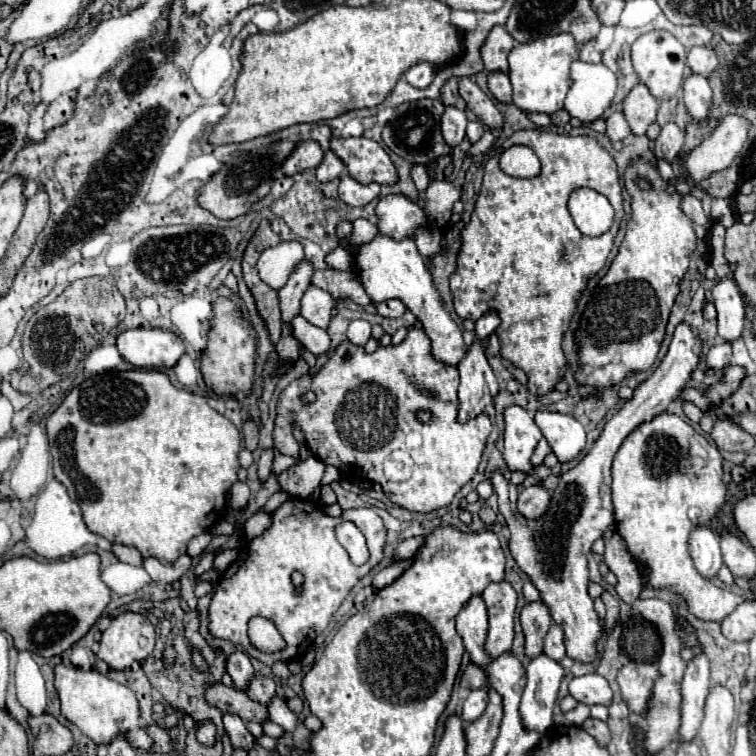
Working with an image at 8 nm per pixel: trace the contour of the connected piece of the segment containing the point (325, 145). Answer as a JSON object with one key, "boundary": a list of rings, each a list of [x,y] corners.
{"boundary":[[[316,126],[312,130],[312,140],[316,140],[324,152],[330,150],[330,140],[334,138],[334,130],[330,126]]]}

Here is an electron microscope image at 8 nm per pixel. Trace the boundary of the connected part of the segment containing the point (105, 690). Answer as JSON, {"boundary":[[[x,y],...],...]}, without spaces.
{"boundary":[[[60,664],[60,666],[56,666],[54,672],[56,672],[54,686],[56,686],[60,702],[62,702],[62,714],[72,724],[76,724],[80,728],[80,732],[84,736],[88,736],[92,742],[110,744],[116,736],[124,736],[136,752],[146,752],[154,746],[154,740],[148,736],[146,726],[142,724],[136,694],[130,688],[110,680],[108,676],[104,676],[96,670],[84,672],[80,668]]]}

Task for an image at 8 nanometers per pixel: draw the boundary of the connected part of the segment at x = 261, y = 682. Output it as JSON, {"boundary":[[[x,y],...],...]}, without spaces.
{"boundary":[[[254,676],[246,694],[250,694],[250,698],[254,698],[260,704],[270,704],[270,700],[276,696],[276,684],[272,678]]]}

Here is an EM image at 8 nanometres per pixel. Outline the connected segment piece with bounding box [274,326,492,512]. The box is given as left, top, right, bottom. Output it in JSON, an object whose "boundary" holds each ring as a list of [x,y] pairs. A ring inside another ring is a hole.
{"boundary":[[[414,326],[410,334],[400,344],[378,346],[376,352],[368,354],[362,346],[344,340],[328,358],[328,362],[314,374],[306,374],[294,382],[290,382],[276,404],[276,422],[274,422],[274,446],[280,454],[292,456],[292,430],[298,428],[306,436],[306,444],[314,456],[318,456],[324,464],[332,464],[340,470],[346,480],[362,480],[370,478],[382,484],[384,494],[406,510],[412,512],[432,512],[444,508],[452,502],[454,494],[472,480],[476,474],[482,454],[486,448],[486,438],[492,432],[492,422],[486,412],[478,414],[476,418],[460,424],[458,422],[458,368],[436,360],[430,352],[430,338],[424,334],[420,326]],[[350,354],[350,360],[344,356]],[[422,388],[428,388],[438,394],[438,400],[426,398]],[[312,390],[316,394],[314,402],[306,402],[304,394]],[[418,412],[430,412],[430,422],[418,422]],[[394,450],[406,450],[414,460],[414,474],[406,482],[390,482],[382,474],[384,458]]]}

